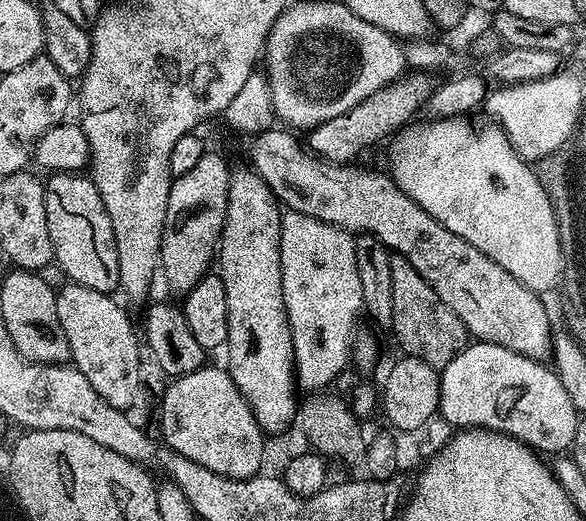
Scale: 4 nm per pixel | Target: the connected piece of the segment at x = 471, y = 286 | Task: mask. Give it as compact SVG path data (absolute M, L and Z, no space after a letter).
M281 126L266 128L252 137L253 145L249 148L253 171L263 178L263 182L267 182L274 196L288 211L307 214L324 224L344 228L347 232L379 238L379 242L383 242L390 253L407 258L407 262L411 262L411 266L415 266L415 270L423 274L423 278L435 290L435 294L439 294L441 301L455 310L470 337L486 344L503 346L531 360L544 361L550 355L554 335L549 332L549 312L538 293L507 274L507 270L487 258L487 254L475 250L471 242L463 242L459 234L451 234L451 230L435 222L435 218L431 218L427 210L420 208L411 197L399 190L392 176L384 171L381 173L353 168L355 166L352 163L335 164L323 160L302 145L301 149L292 135L296 136Z

